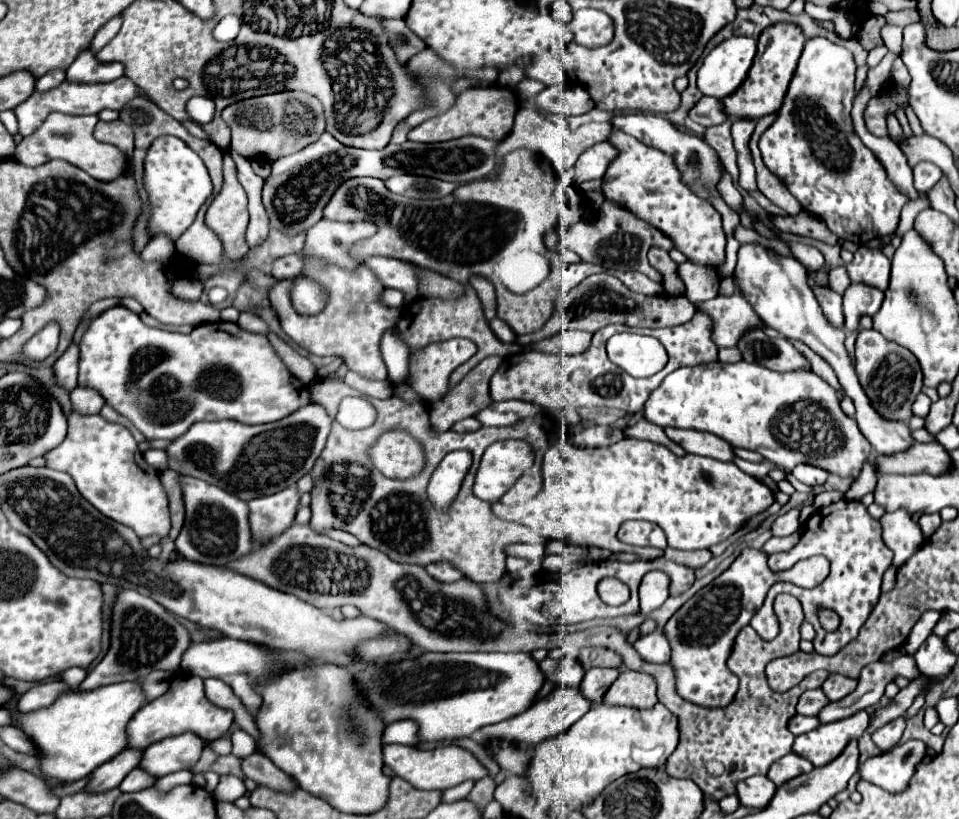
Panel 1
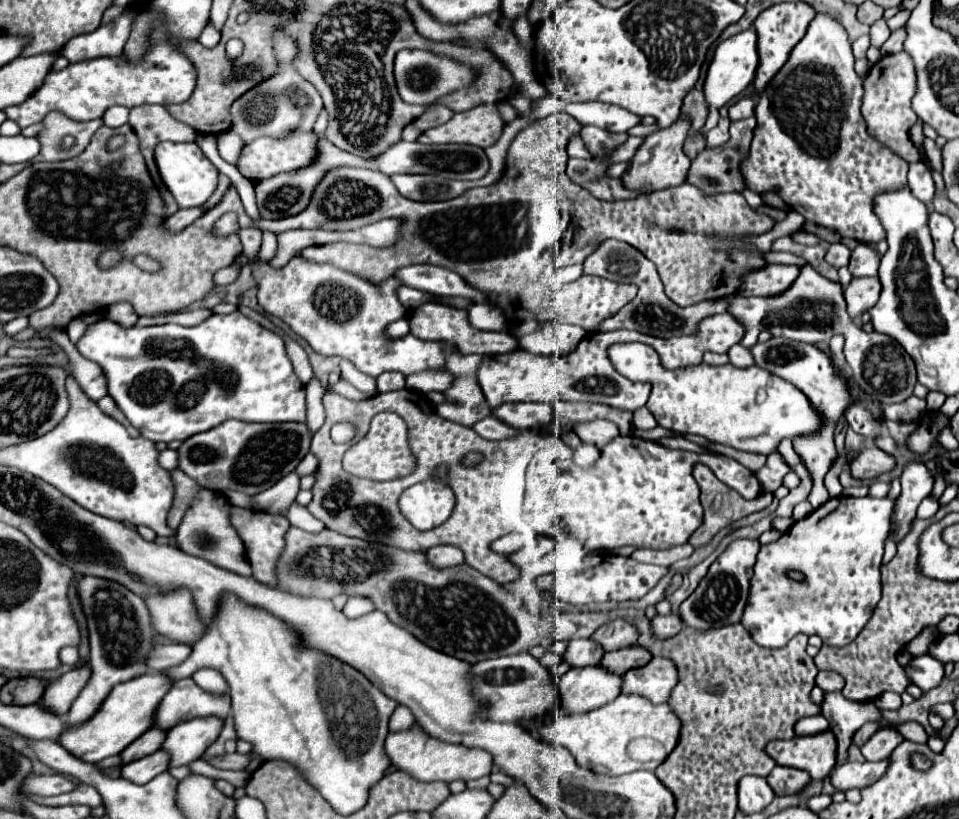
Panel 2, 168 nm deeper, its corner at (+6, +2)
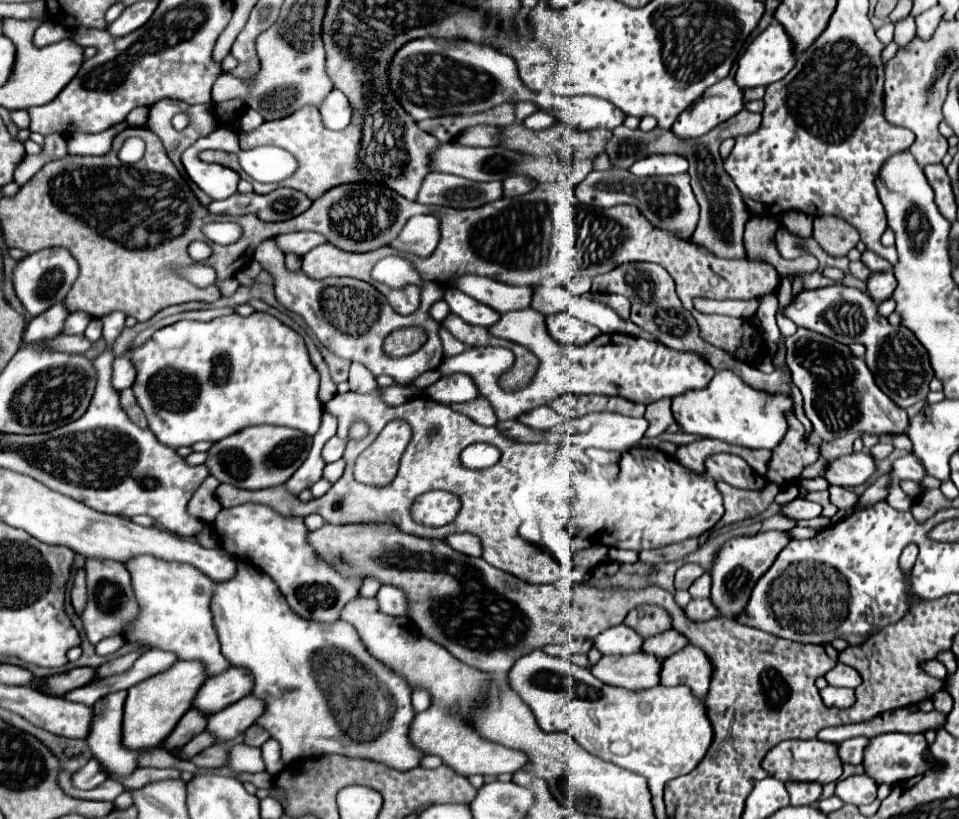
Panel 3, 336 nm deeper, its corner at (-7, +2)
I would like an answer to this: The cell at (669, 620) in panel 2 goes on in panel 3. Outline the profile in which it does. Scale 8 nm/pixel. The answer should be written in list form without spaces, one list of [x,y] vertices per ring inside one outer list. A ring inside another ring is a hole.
[[[709,597],[705,599],[691,599],[689,605],[685,607],[687,617],[693,617],[693,621],[707,621],[713,617],[719,617],[719,609],[713,605]]]

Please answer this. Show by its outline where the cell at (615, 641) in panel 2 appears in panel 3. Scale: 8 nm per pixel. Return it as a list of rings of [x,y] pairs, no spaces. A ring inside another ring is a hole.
[[[639,605],[635,607],[625,621],[627,625],[631,625],[631,629],[635,629],[641,637],[653,637],[655,633],[663,633],[667,629],[671,629],[671,617],[667,613],[667,609],[663,609],[661,605]]]

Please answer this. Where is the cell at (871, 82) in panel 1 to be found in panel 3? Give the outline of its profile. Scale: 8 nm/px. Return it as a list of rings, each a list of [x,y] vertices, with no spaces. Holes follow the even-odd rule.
[[[935,5],[927,11],[923,11],[919,17],[917,17],[917,35],[921,37],[931,37],[931,33],[937,29],[939,21],[943,19],[943,7],[941,5]]]

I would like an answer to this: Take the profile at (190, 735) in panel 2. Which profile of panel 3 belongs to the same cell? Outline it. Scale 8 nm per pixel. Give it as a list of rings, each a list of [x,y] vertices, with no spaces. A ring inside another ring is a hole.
[[[251,693],[243,699],[239,699],[237,703],[225,707],[223,711],[209,715],[207,731],[213,733],[219,739],[219,743],[231,741],[239,733],[243,733],[247,727],[251,727],[261,713],[263,713],[263,701],[259,701]]]

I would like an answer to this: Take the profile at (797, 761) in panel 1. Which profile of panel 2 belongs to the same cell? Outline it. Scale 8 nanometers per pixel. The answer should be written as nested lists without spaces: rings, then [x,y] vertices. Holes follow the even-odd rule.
[[[776,765],[766,779],[778,797],[796,795],[812,781],[806,771],[802,771],[802,769],[798,771],[798,769],[782,767],[782,765]]]

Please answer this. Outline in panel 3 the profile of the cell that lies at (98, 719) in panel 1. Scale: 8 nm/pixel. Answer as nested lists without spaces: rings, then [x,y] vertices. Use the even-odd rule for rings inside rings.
[[[179,661],[171,669],[131,687],[123,717],[123,743],[127,749],[135,751],[145,747],[159,747],[159,741],[163,741],[179,723],[179,719],[193,707],[193,699],[207,679],[209,675],[203,661]]]

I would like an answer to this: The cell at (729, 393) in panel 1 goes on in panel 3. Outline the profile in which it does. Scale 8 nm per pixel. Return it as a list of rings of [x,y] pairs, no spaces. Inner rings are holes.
[[[731,371],[715,373],[711,387],[707,389],[701,389],[695,393],[683,393],[683,397],[673,399],[673,417],[685,433],[697,433],[701,437],[719,439],[719,441],[727,441],[727,443],[751,447],[751,449],[773,449],[775,445],[779,445],[779,441],[787,433],[787,421],[783,419],[783,413],[791,409],[793,409],[791,397],[787,395],[767,397],[767,393],[755,393],[755,389],[751,389],[749,385],[743,385],[743,381],[739,381],[739,377],[735,377],[735,373]]]

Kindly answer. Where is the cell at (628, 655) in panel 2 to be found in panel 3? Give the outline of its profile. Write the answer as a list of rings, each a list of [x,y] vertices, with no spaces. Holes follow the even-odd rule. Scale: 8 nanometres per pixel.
[[[667,629],[667,631],[659,633],[659,635],[653,635],[653,637],[645,639],[643,649],[647,649],[647,653],[655,653],[655,655],[667,659],[669,655],[681,651],[687,645],[689,645],[687,637],[683,637],[677,629]]]

